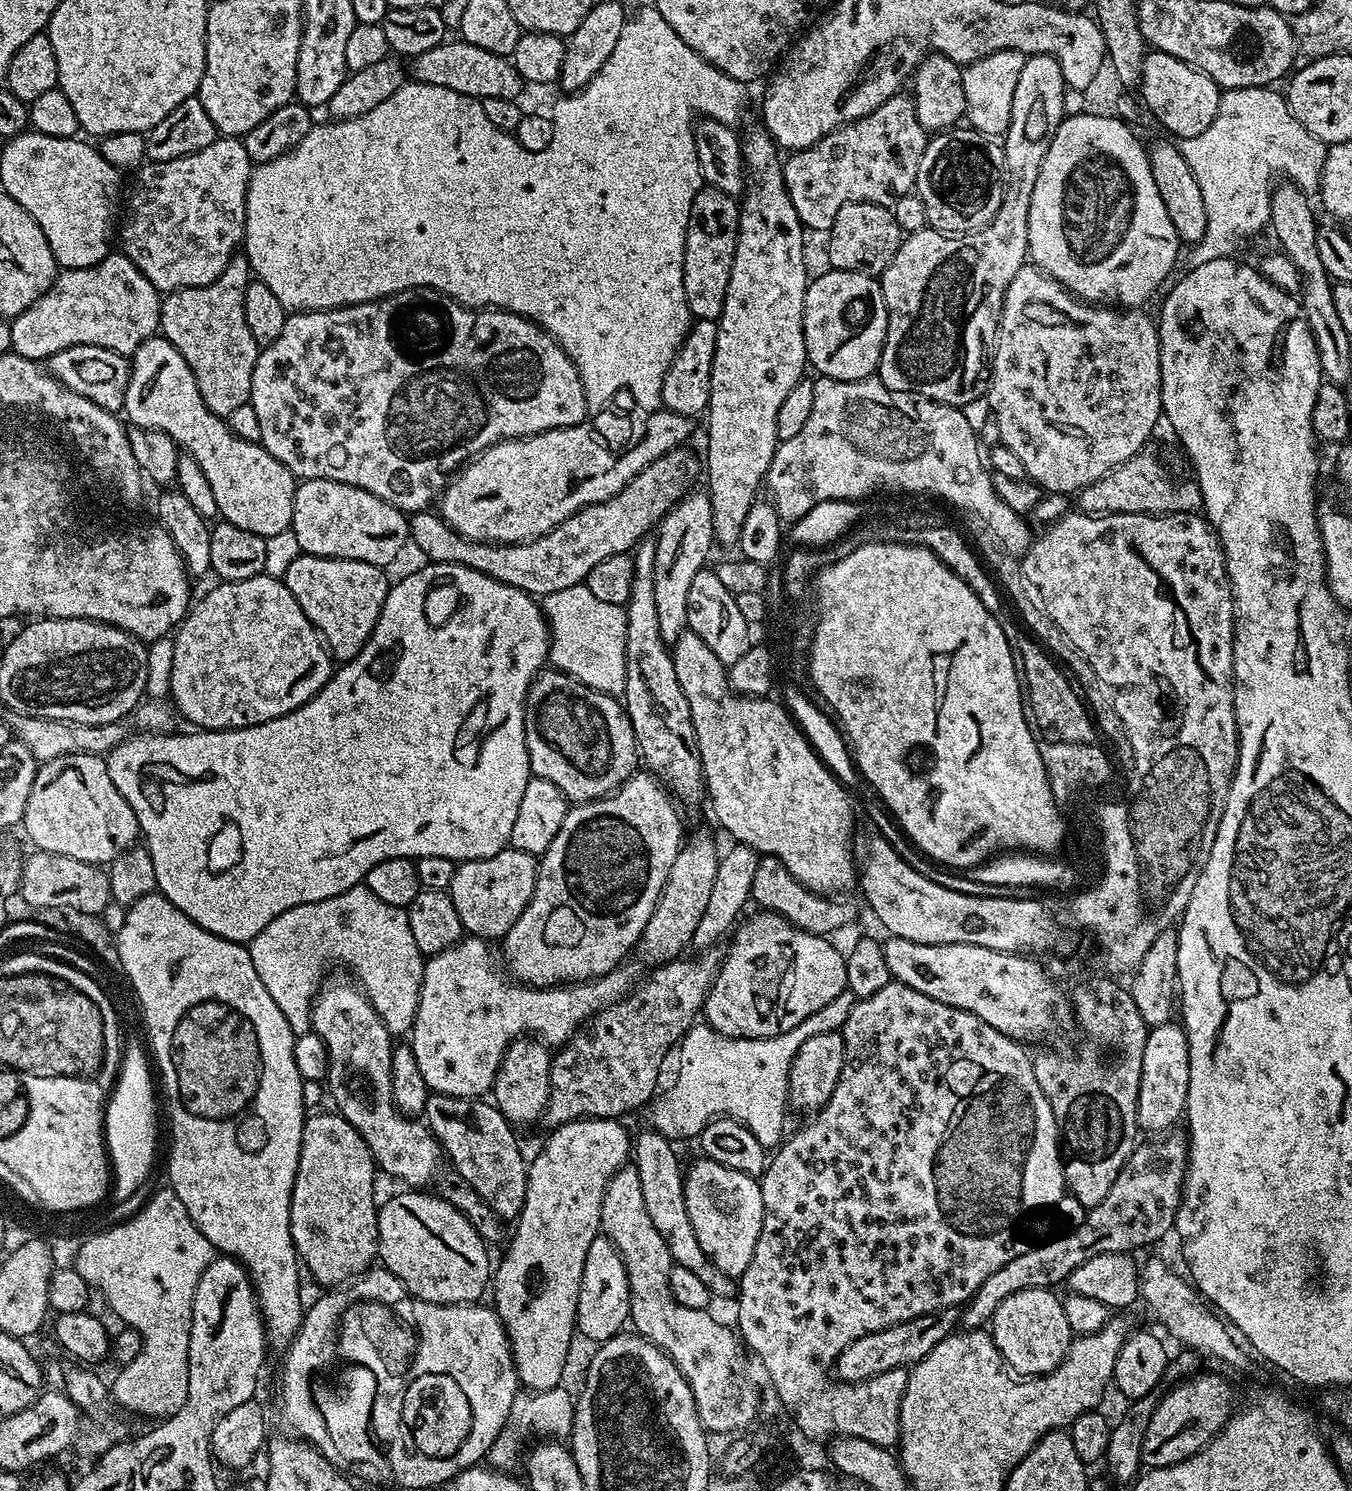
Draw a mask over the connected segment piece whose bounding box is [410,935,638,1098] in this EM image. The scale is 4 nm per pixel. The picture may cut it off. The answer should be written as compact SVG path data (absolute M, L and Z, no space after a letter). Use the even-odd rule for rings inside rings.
M465 935L457 944L452 944L437 956L429 956L424 961L424 981L416 1021L410 1029L410 1043L414 1056L418 1058L418 1070L422 1070L422 1078L426 1078L429 1093L471 1098L491 1093L502 1058L513 1040L521 1039L527 1034L549 1046L563 1046L581 1025L609 1004L617 1004L624 999L638 983L635 970L628 968L629 966L621 966L591 982L534 988L505 975L498 963L497 953L495 956L492 948L489 941L479 936Z

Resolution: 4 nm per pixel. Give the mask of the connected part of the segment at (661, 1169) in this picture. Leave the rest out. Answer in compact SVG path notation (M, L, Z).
M645 1127L643 1131L634 1136L634 1166L642 1181L642 1195L650 1214L650 1222L654 1222L658 1234L662 1234L662 1242L666 1242L673 1261L686 1266L686 1270L694 1270L694 1274L698 1274L698 1278L706 1282L713 1297L735 1297L738 1292L737 1281L718 1270L718 1266L712 1264L702 1246L698 1246L698 1238L694 1238L694 1226L690 1226L690 1214L686 1210L685 1169L682 1164L680 1168L680 1160L672 1149L675 1148L673 1141L650 1127Z

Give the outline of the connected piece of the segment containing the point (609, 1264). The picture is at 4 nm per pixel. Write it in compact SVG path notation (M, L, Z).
M598 1235L594 1242L590 1242L590 1250L586 1250L586 1266L582 1266L582 1282L576 1307L576 1332L595 1342L618 1336L629 1323L629 1306L630 1286L624 1260L608 1236Z

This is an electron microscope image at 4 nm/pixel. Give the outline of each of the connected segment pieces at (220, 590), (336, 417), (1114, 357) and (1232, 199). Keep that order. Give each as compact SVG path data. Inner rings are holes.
M261 574L217 585L189 607L187 616L174 632L176 641L172 644L168 688L172 691L170 700L175 711L181 717L184 715L197 729L223 732L225 728L245 728L270 722L308 704L332 677L334 660L283 579Z
M411 288L396 292L383 300L371 300L369 304L351 304L348 308L326 308L323 312L293 312L282 326L282 334L274 342L263 345L256 353L256 365L252 375L250 403L258 413L262 426L263 444L278 462L282 462L292 475L305 480L333 480L366 490L388 504L393 504L405 514L415 514L427 509L446 487L446 475L457 471L474 456L480 455L491 444L502 440L515 440L548 432L551 428L569 428L583 424L589 418L586 390L572 359L545 328L539 328L533 320L500 308L477 310L466 308L456 300L435 292L433 288Z
M1026 262L1014 274L1014 282L1004 295L1004 305L1000 315L1000 328L996 332L996 347L990 361L990 383L986 393L986 401L992 407L992 416L996 419L996 432L999 443L1014 450L1020 459L1027 479L1040 485L1045 493L1061 492L1079 493L1095 480L1102 478L1109 471L1126 462L1149 443L1156 423L1162 420L1162 398L1160 397L1160 334L1157 325L1140 310L1121 310L1116 306L1101 306L1085 302L1072 295L1046 272L1040 271L1035 264Z
M1228 90L1221 95L1218 114L1214 122L1202 134L1190 136L1179 141L1178 147L1186 166L1198 181L1198 190L1202 190L1202 202L1206 205L1206 234L1188 256L1189 265L1214 262L1218 258L1229 258L1243 246L1244 240L1255 232L1269 227L1270 202L1272 189L1277 178L1287 178L1297 188L1312 194L1319 189L1320 175L1324 169L1324 159L1328 148L1288 108L1287 99L1276 90Z

